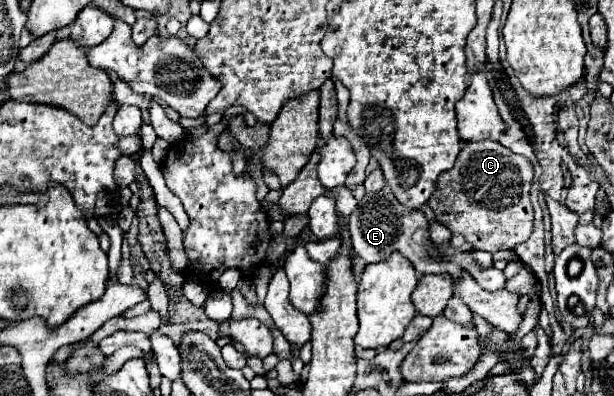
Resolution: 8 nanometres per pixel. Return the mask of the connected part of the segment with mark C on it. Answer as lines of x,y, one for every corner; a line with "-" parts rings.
467,141
459,151
453,169
439,175
437,189
427,203
433,209
437,223
445,225
453,235
461,233
475,249
497,253
501,249
513,249
531,235
531,179
531,163
499,141

